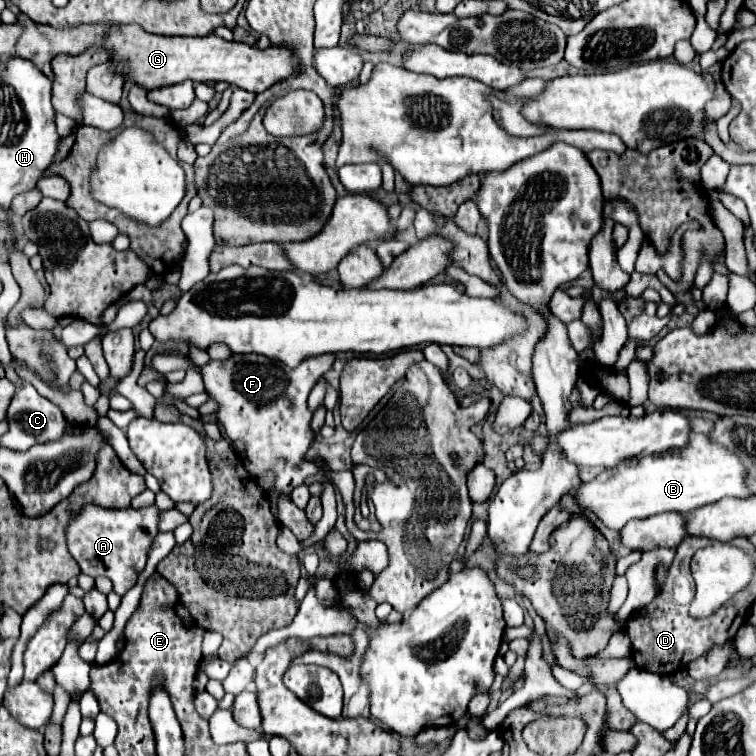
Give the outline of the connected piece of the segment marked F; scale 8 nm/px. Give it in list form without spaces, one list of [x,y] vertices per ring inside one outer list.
[[[254,352],[254,354],[232,354],[226,360],[208,360],[208,364],[204,364],[200,368],[206,392],[218,404],[218,410],[216,410],[218,424],[224,428],[226,436],[232,442],[242,440],[246,446],[246,450],[240,454],[244,468],[252,476],[260,476],[264,472],[274,474],[274,492],[270,494],[270,510],[272,510],[276,524],[280,524],[278,496],[280,494],[288,496],[296,486],[302,486],[308,476],[318,474],[318,466],[314,466],[312,462],[306,460],[306,452],[316,436],[312,430],[312,412],[310,412],[306,400],[308,400],[308,394],[314,388],[314,384],[332,368],[332,364],[334,364],[334,356],[310,356],[310,358],[302,360],[296,368],[288,368],[280,360],[274,360],[274,358]]]

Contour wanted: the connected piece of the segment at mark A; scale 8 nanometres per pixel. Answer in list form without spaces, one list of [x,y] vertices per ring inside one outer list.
[[[86,506],[80,516],[70,522],[68,550],[80,564],[82,574],[92,578],[106,576],[112,580],[114,592],[124,596],[136,582],[146,566],[146,554],[158,534],[158,508],[146,506],[140,510],[122,508],[108,510],[100,506]]]

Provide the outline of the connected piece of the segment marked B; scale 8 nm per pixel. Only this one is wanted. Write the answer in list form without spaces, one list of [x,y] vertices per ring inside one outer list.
[[[696,432],[690,436],[690,448],[686,448],[686,452],[662,452],[658,456],[646,456],[642,464],[620,464],[618,468],[602,470],[578,490],[578,502],[616,530],[624,528],[630,520],[664,512],[688,514],[726,496],[752,496],[748,488],[748,468],[726,446],[714,444],[708,436]]]

